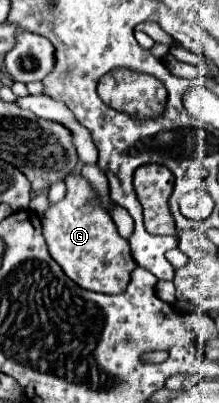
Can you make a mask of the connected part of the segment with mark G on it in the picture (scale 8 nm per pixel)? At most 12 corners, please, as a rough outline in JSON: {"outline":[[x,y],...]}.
{"outline":[[89,181],[41,215],[51,257],[117,295],[137,263]]}

